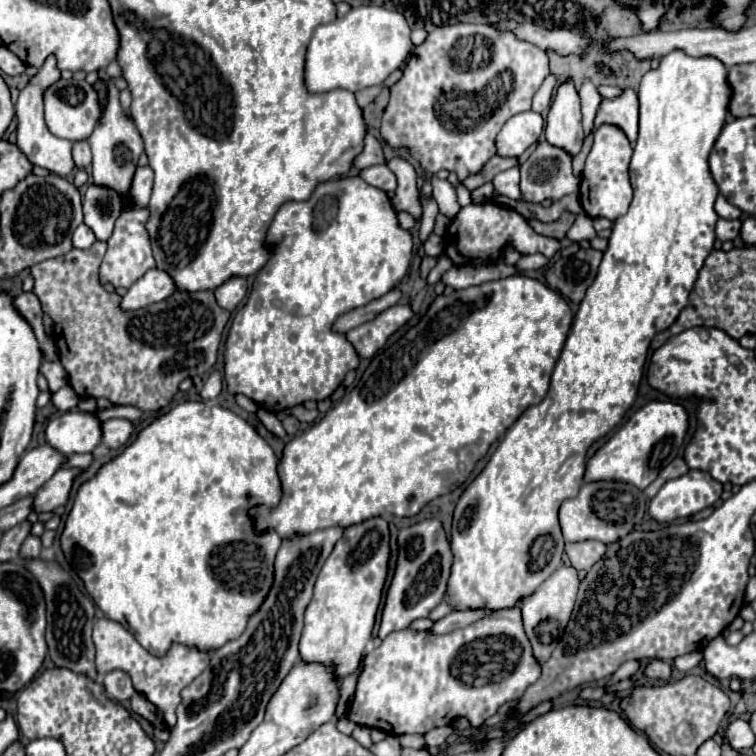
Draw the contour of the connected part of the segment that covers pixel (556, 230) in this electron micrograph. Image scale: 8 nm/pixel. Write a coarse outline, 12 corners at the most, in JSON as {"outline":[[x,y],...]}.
{"outline":[[572,213],[558,221],[542,223],[530,219],[530,227],[552,239],[564,239],[574,223]]}

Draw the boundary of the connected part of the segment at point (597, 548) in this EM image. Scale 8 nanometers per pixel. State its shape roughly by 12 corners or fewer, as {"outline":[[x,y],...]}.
{"outline":[[598,541],[566,543],[574,569],[590,569],[606,553]]}

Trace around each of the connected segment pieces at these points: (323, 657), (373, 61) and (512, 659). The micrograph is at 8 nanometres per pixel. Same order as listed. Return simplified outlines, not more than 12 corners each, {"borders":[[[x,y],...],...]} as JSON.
{"borders":[[[388,523],[350,525],[316,579],[300,659],[360,667],[388,571]],[[368,5],[316,27],[306,89],[360,91],[406,63],[402,13]],[[520,609],[366,655],[348,719],[480,727],[540,665]]]}

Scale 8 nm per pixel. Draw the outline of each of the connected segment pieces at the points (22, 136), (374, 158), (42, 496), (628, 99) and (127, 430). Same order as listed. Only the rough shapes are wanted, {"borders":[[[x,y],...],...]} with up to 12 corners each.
{"borders":[[[48,57],[16,101],[20,151],[60,177],[72,143],[44,127],[42,93],[60,79]],[[366,133],[364,149],[354,159],[356,169],[384,163],[382,145]],[[58,469],[36,491],[34,511],[54,511],[70,499],[82,469]],[[622,89],[602,99],[594,127],[614,125],[638,135],[638,95]],[[128,419],[102,423],[102,443],[120,449],[134,433]]]}

